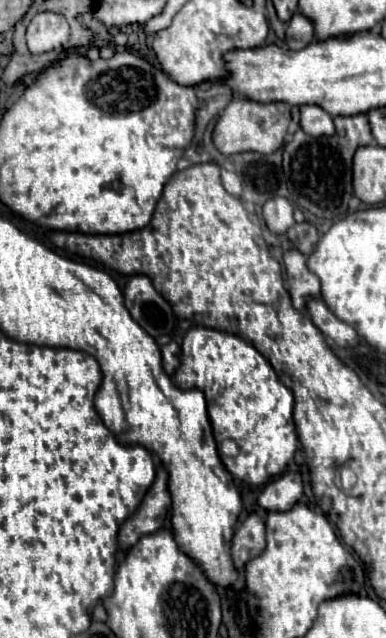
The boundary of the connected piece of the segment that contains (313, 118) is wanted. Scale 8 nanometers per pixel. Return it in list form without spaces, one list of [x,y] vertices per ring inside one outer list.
[[[301,106],[301,128],[309,136],[331,136],[333,118],[319,106]]]

